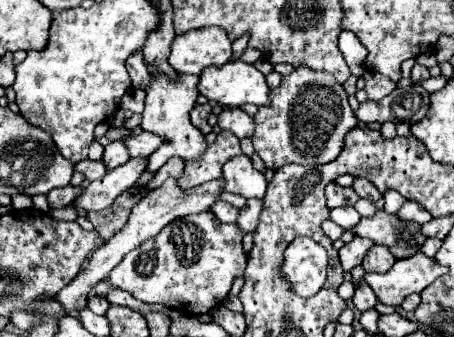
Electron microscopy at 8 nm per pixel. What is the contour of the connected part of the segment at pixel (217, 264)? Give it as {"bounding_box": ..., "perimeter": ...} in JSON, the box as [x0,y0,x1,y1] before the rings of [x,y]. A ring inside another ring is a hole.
{"bounding_box":[94,212,246,314],"perimeter":[[[212,212],[184,216],[162,228],[148,244],[128,252],[120,266],[108,278],[96,284],[94,294],[106,298],[112,288],[126,290],[144,302],[160,302],[184,314],[204,314],[216,308],[230,292],[236,276],[246,268],[246,254],[242,248],[242,232],[236,224],[222,224]]]}

